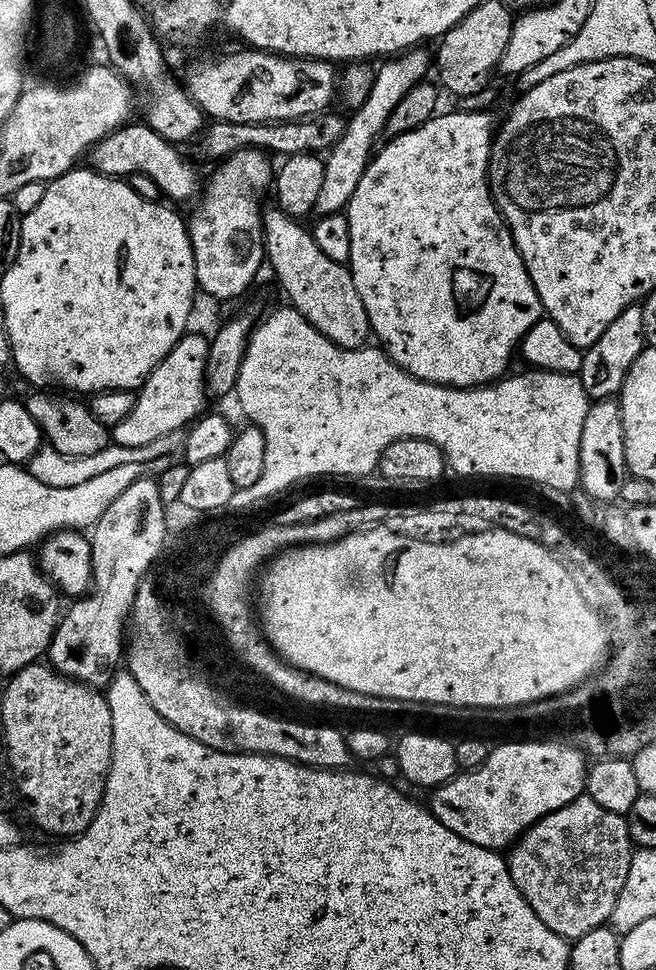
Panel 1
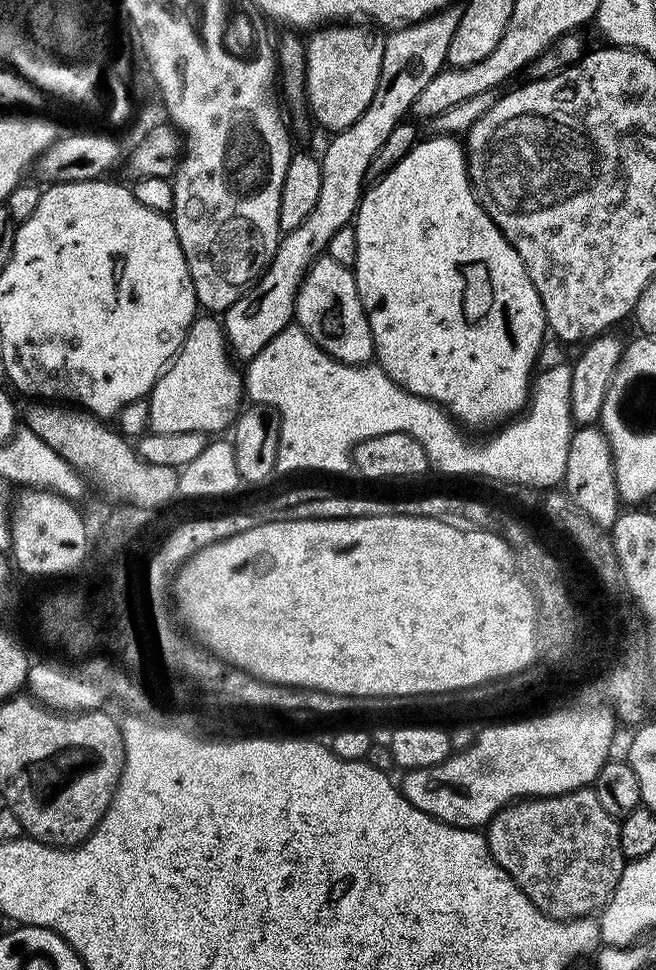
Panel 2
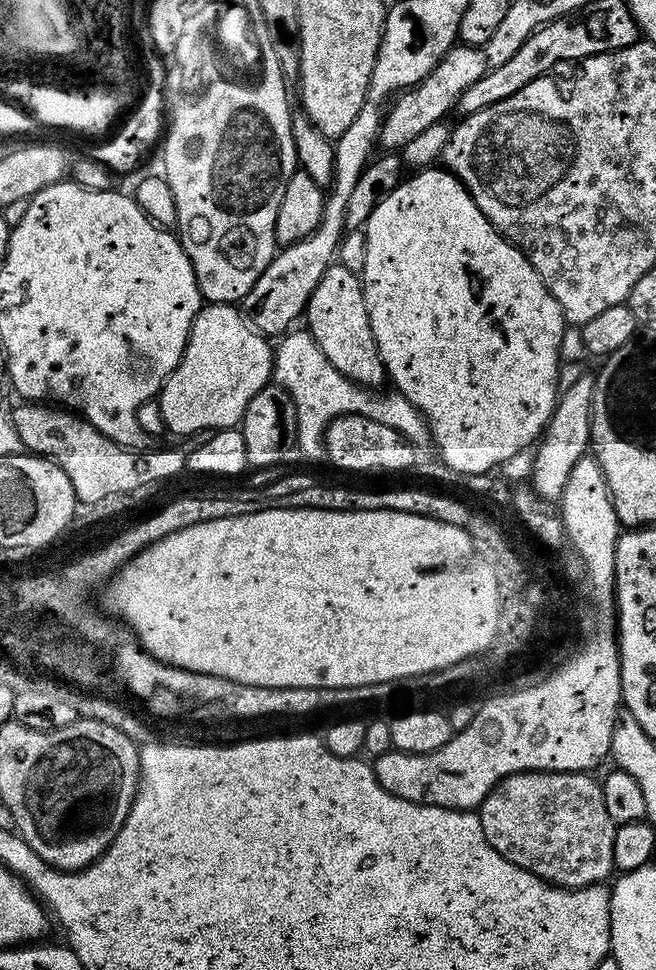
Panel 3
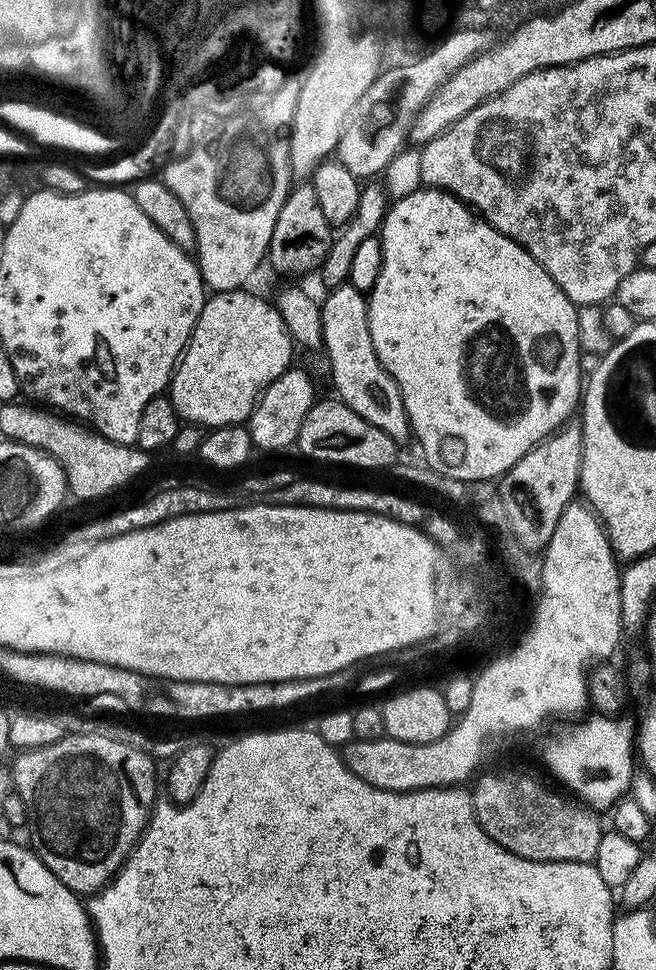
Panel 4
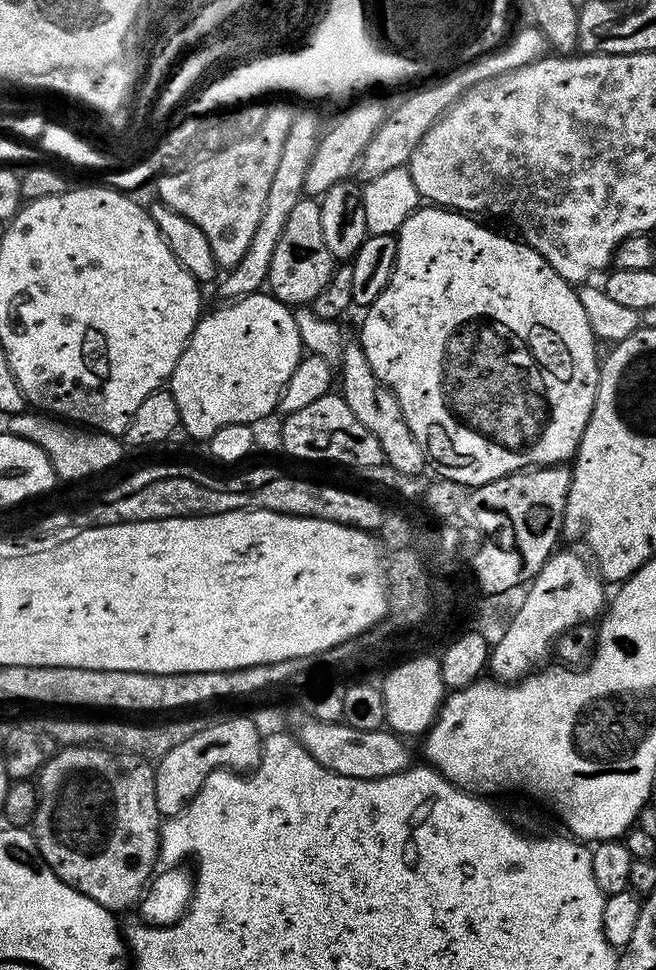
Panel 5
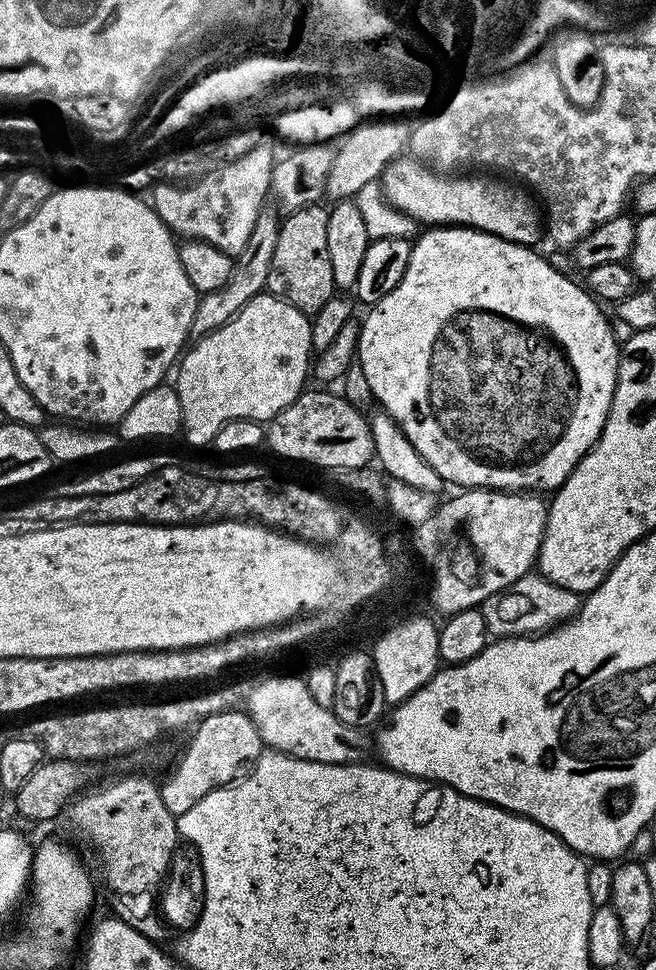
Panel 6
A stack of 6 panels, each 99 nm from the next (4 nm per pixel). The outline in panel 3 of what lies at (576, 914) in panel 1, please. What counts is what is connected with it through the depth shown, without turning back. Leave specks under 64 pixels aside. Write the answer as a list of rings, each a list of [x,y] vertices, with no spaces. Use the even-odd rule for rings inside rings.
[[[515,772],[485,798],[478,809],[486,842],[514,866],[555,884],[557,888],[588,888],[613,875],[616,824],[606,811],[602,783],[588,772]]]

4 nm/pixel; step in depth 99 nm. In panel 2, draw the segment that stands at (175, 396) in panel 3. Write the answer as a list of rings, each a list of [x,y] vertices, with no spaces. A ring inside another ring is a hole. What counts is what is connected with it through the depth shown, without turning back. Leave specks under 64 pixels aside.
[[[200,314],[192,321],[180,351],[171,364],[161,371],[150,395],[148,427],[161,436],[185,434],[220,434],[235,421],[246,396],[244,377],[236,369],[221,321],[212,314]]]

